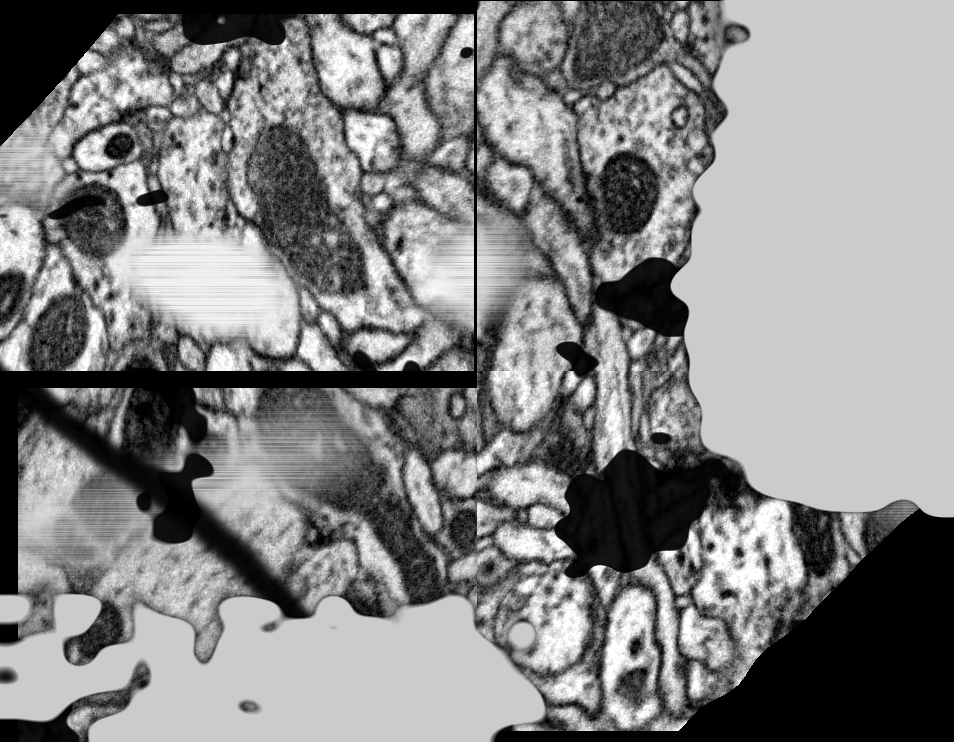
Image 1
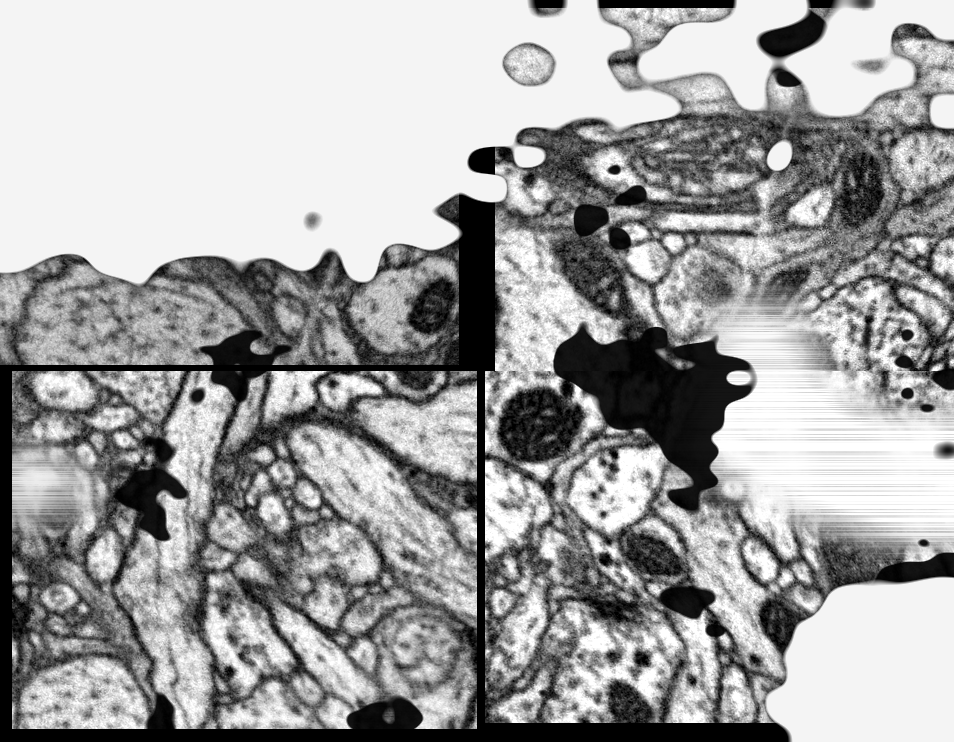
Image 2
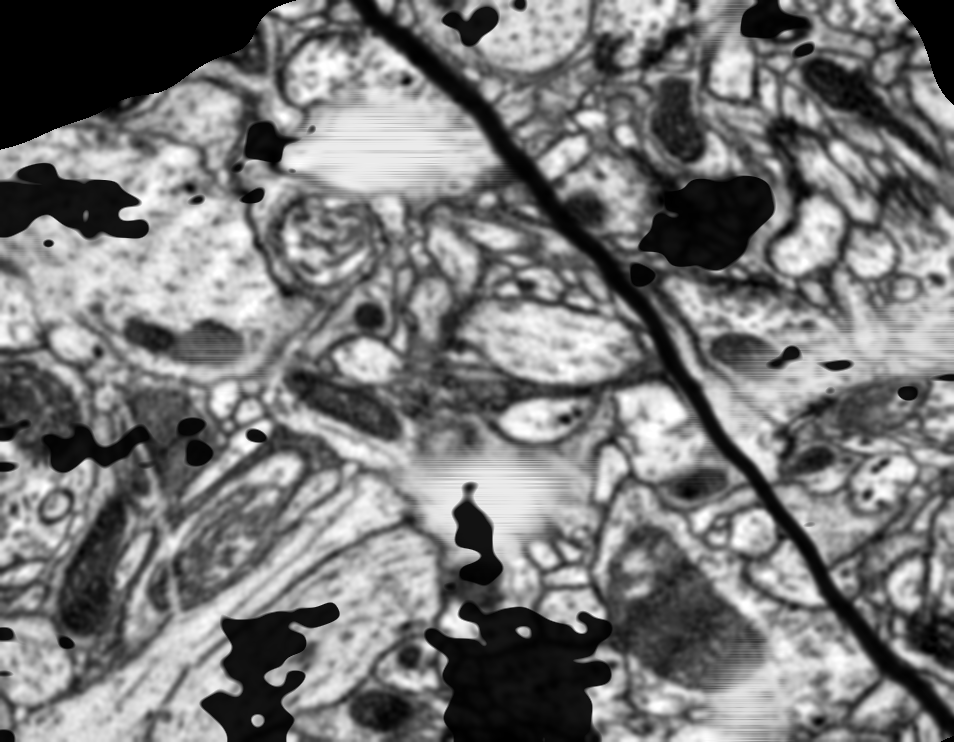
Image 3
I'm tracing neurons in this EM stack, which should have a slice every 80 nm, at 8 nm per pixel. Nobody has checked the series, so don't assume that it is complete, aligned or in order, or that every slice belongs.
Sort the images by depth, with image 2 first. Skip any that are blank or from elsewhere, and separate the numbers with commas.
2, 3, 1

